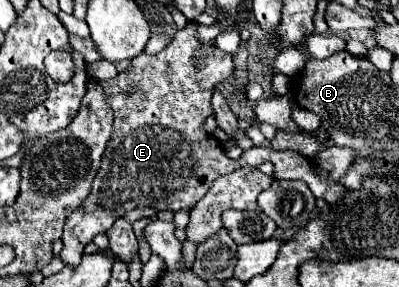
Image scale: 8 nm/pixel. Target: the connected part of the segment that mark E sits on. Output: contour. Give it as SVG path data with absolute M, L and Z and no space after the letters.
M212 48L208 52L208 72L200 70L200 82L192 82L192 50L162 50L160 54L138 54L136 58L130 60L128 68L118 72L116 78L112 80L102 80L100 86L106 92L106 100L110 104L110 108L114 110L114 134L106 146L106 152L102 156L102 166L98 170L98 176L94 178L92 184L92 192L88 194L88 198L84 200L84 204L70 214L70 218L64 224L64 248L60 252L62 260L70 266L76 266L82 258L84 246L100 232L106 232L118 218L124 216L126 210L132 210L136 206L152 206L156 210L182 210L182 208L192 208L212 186L212 182L222 176L232 172L234 168L240 166L250 166L250 168L258 168L264 160L270 160L274 164L274 174L276 180L304 180L308 184L308 188L312 190L312 194L316 198L324 198L330 206L340 202L344 198L344 194L348 192L348 188L340 182L324 182L322 178L316 178L316 174L312 174L312 170L308 170L308 160L294 152L294 150L274 150L274 148L266 148L266 146L254 146L252 150L244 152L238 160L230 160L224 154L222 144L206 134L202 130L204 118L208 118L212 114L210 108L210 98L212 92L216 88L218 82L224 82L232 76L234 64L232 64L232 56L220 52L218 48Z

